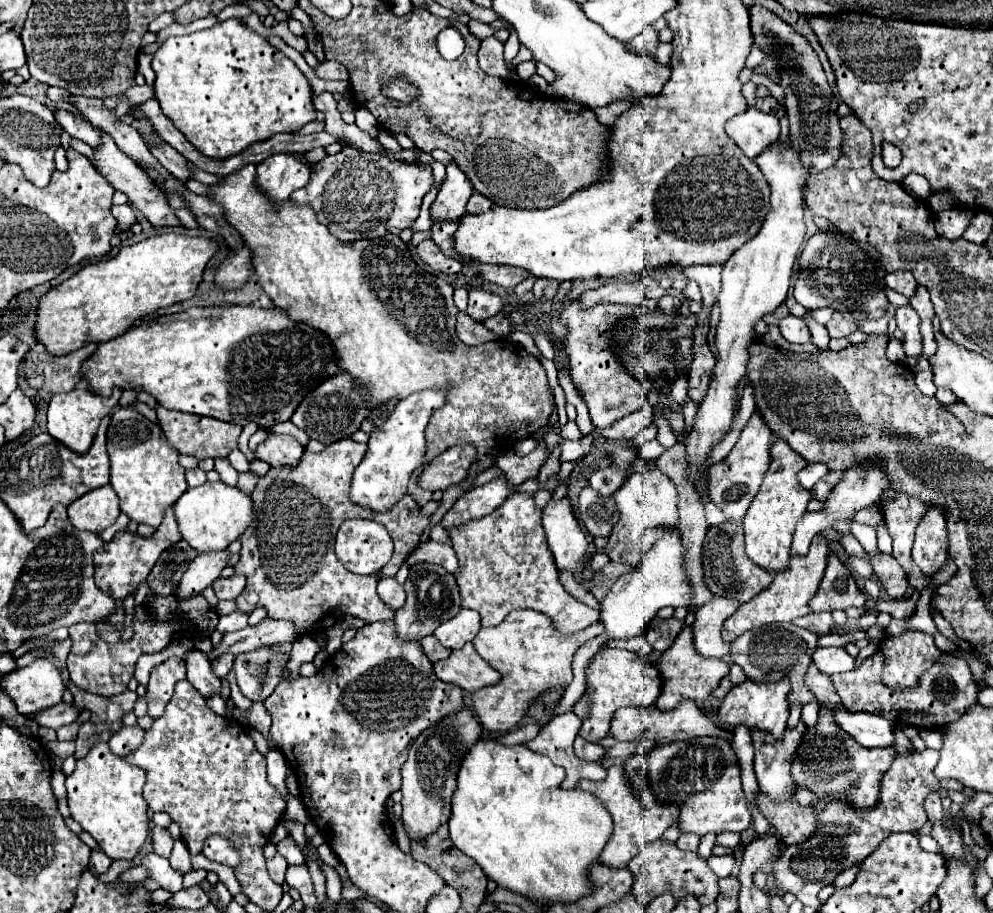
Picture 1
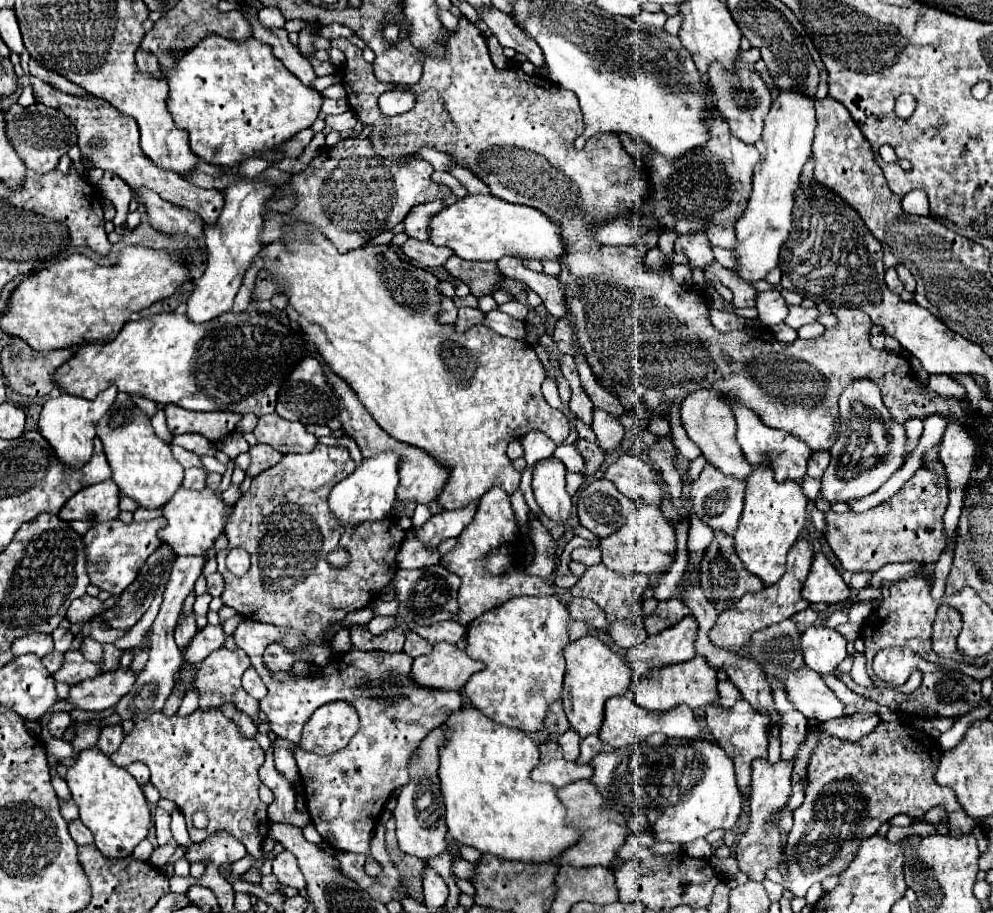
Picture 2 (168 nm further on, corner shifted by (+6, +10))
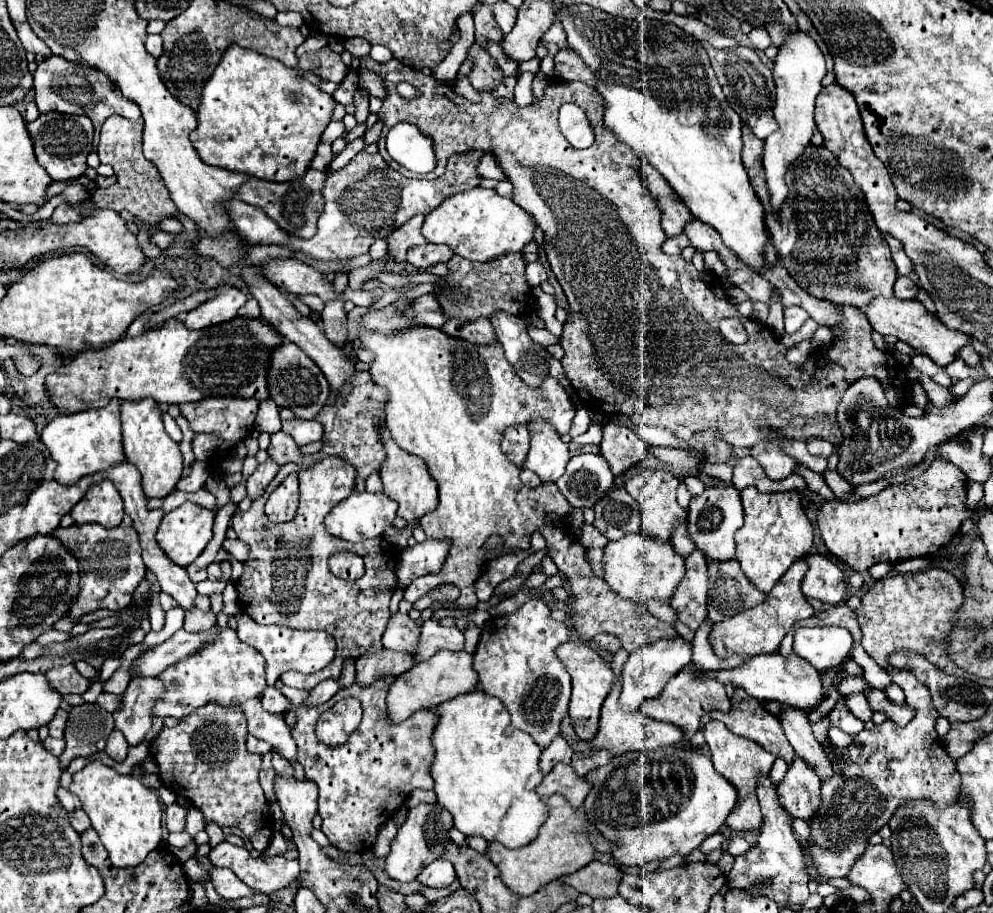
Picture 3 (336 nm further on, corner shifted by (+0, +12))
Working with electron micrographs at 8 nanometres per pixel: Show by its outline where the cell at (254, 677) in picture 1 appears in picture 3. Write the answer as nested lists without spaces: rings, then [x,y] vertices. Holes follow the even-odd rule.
[[[266,688],[264,690],[264,698],[262,698],[262,706],[270,712],[270,714],[284,714],[288,710],[288,700],[284,698],[284,694],[276,688]]]

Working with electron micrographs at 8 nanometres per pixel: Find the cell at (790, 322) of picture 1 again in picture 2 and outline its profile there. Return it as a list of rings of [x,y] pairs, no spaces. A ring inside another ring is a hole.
[[[778,290],[760,292],[756,308],[758,308],[758,320],[762,318],[764,326],[774,326],[774,324],[784,322],[786,314],[788,314],[788,304],[784,302],[784,298]]]

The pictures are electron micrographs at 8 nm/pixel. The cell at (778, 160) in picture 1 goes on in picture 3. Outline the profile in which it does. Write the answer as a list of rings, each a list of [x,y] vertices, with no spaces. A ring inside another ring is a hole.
[[[802,30],[788,32],[784,44],[778,48],[778,54],[774,58],[774,82],[776,82],[776,104],[774,104],[774,116],[780,124],[776,132],[772,132],[764,140],[764,170],[766,180],[770,188],[770,206],[780,208],[780,204],[788,196],[788,188],[784,184],[784,174],[788,166],[802,156],[804,146],[810,142],[816,122],[814,122],[814,100],[820,94],[822,78],[826,74],[826,62],[824,54],[820,52],[818,44]]]

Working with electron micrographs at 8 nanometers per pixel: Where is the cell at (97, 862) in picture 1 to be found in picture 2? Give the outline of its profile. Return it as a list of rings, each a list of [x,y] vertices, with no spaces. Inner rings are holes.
[[[76,820],[76,822],[70,824],[70,836],[74,838],[74,842],[76,842],[78,846],[92,846],[92,844],[94,844],[92,832],[90,832],[80,820]]]

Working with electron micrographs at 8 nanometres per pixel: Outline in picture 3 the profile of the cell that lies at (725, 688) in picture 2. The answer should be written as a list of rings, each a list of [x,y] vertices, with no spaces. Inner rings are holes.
[[[742,688],[734,690],[732,696],[732,708],[728,714],[720,716],[720,722],[726,724],[726,728],[732,730],[736,736],[744,736],[760,744],[764,750],[784,758],[788,764],[794,760],[794,750],[780,726],[780,722],[774,716],[768,716],[764,712],[764,706],[760,700],[748,696]]]

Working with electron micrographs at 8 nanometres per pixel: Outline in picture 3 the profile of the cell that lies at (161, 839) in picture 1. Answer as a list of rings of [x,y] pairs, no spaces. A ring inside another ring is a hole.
[[[180,804],[166,806],[166,828],[168,832],[182,832],[186,828],[186,808]]]

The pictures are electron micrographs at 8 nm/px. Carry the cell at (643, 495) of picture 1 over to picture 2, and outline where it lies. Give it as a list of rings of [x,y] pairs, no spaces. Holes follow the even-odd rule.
[[[636,502],[636,506],[638,508],[634,508],[634,512],[628,516],[626,524],[620,526],[608,538],[602,538],[598,542],[598,548],[602,552],[602,562],[608,568],[618,570],[620,574],[642,572],[642,574],[650,576],[654,572],[666,570],[672,564],[674,552],[676,552],[676,536],[674,536],[672,524],[664,518],[664,514],[658,506],[654,508],[646,502]]]

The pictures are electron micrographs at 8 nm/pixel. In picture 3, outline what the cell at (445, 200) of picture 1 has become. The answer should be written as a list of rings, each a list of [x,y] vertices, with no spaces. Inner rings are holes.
[[[414,216],[412,220],[408,220],[406,224],[402,224],[398,230],[392,232],[392,236],[386,238],[386,244],[388,244],[388,258],[398,262],[398,264],[404,264],[406,262],[406,252],[408,248],[412,246],[418,246],[418,244],[426,244],[424,236],[420,234],[420,228],[422,228],[422,222],[424,222],[424,216]]]

